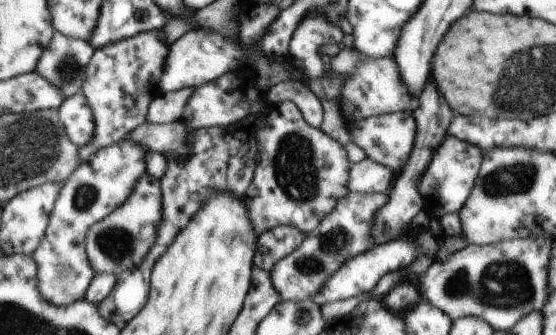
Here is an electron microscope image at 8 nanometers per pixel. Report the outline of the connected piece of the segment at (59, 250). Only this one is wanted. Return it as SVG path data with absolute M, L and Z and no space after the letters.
M123 138L119 143L91 154L62 182L46 235L31 255L39 265L40 292L52 304L69 305L85 297L85 292L95 277L85 247L87 230L106 218L134 192L138 181L146 175L147 154L147 149L141 144L131 138Z

